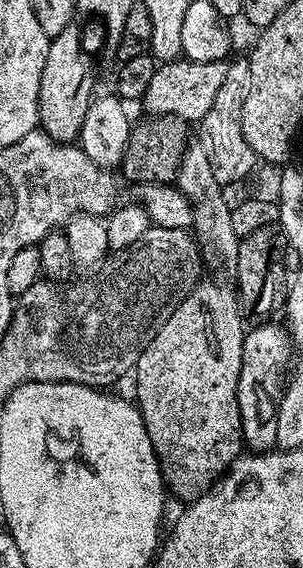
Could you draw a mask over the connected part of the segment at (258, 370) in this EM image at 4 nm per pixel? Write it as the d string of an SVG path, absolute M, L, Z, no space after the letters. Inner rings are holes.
M259 323L256 329L248 328L243 334L243 358L239 376L237 401L241 411L241 431L246 448L251 453L265 453L277 446L277 415L279 398L285 377L279 372L287 365L287 353L283 350L285 329L282 324Z

